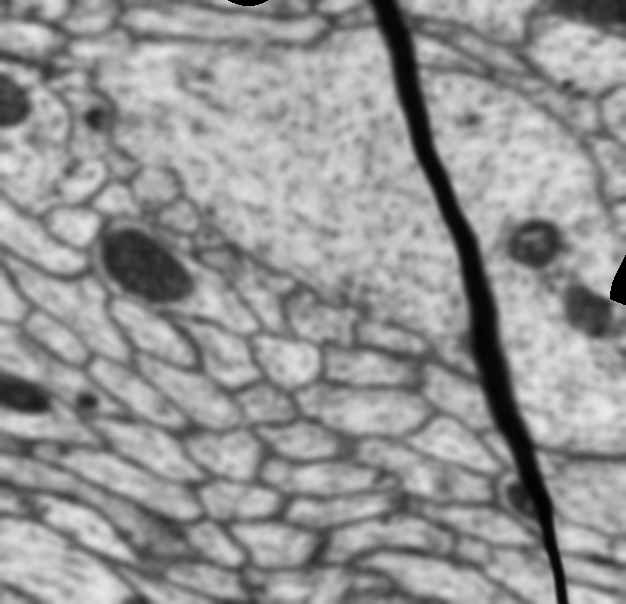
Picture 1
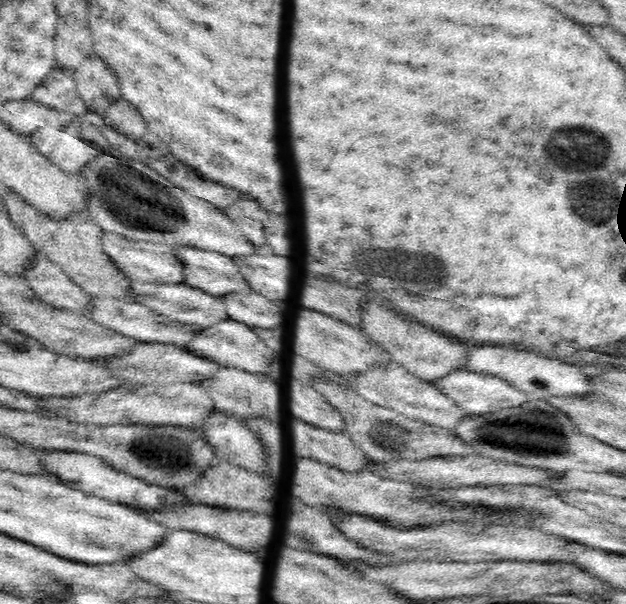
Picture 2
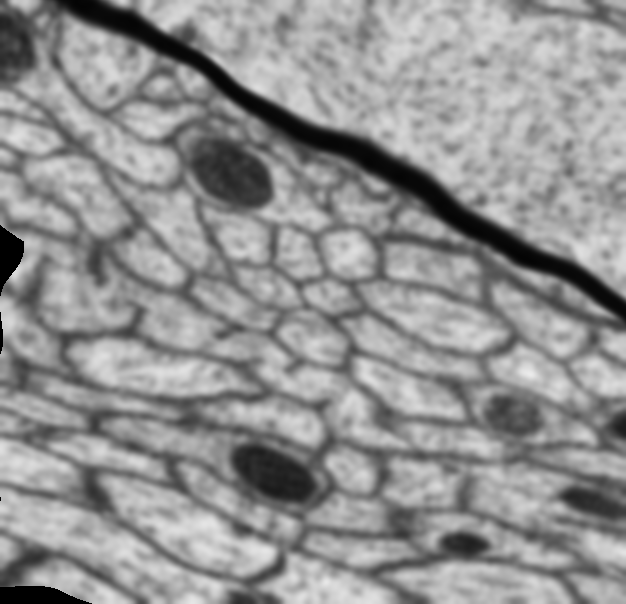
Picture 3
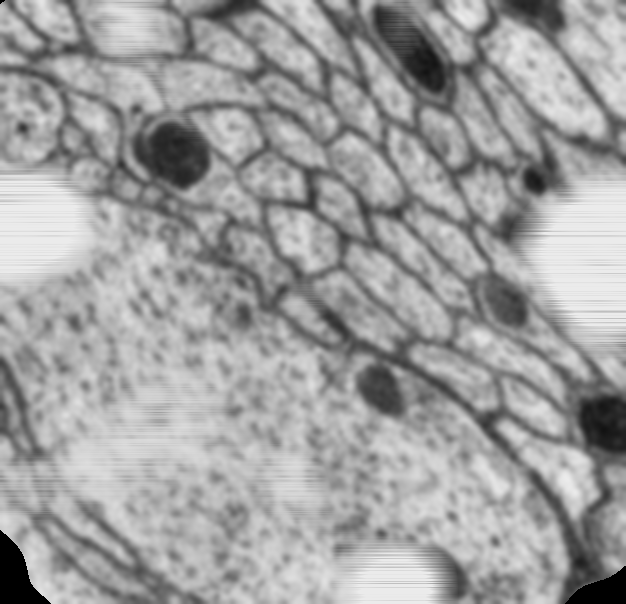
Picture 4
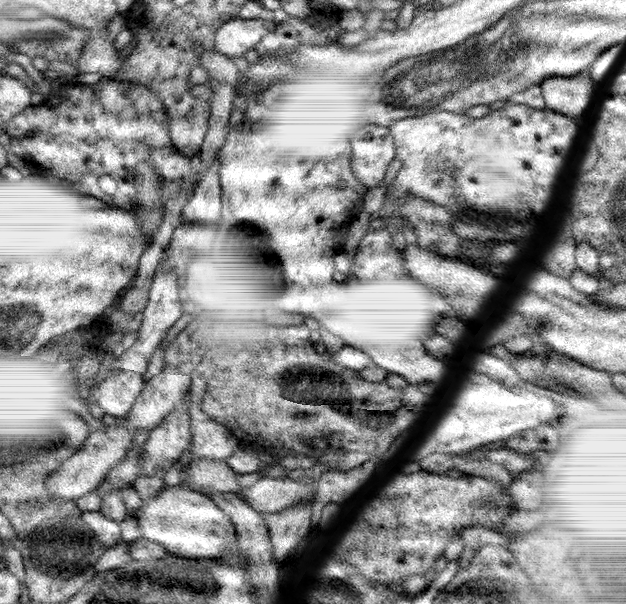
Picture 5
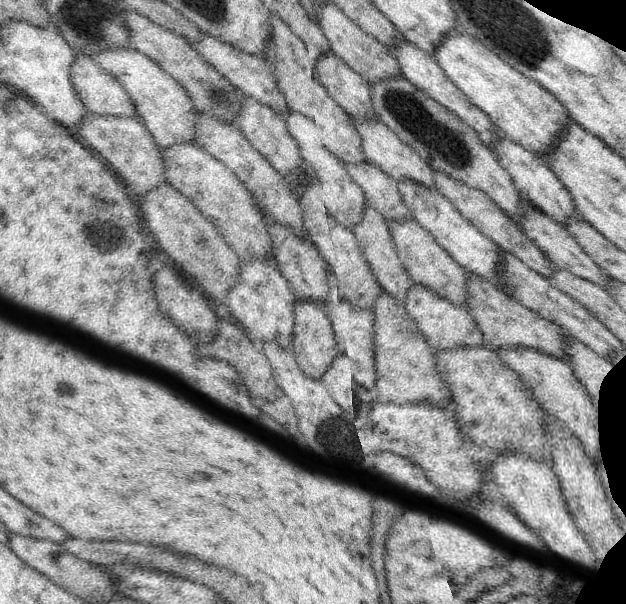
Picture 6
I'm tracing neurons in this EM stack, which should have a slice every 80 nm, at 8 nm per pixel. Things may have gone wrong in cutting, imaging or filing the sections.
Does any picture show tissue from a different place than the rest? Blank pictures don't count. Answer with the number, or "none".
5

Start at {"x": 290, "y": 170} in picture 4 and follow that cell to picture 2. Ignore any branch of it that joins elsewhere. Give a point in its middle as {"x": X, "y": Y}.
{"x": 213, "y": 272}

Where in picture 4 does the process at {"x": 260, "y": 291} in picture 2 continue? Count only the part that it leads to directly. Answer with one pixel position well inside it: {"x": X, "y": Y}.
{"x": 308, "y": 241}

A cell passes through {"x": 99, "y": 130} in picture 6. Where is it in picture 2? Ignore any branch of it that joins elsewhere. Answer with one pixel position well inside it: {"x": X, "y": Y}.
{"x": 428, "y": 355}

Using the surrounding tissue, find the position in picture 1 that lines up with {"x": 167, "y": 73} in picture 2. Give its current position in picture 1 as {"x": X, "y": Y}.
{"x": 188, "y": 160}

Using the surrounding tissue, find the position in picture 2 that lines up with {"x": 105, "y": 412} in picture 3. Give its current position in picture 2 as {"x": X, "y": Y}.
{"x": 7, "y": 411}

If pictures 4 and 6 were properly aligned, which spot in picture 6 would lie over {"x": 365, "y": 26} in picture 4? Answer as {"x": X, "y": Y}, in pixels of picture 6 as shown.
{"x": 456, "y": 185}

